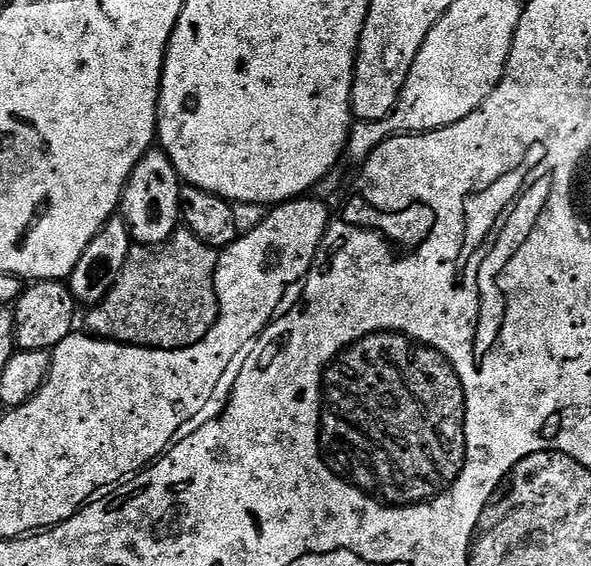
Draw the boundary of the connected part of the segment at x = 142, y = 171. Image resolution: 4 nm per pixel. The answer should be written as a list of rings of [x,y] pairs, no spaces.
[[[150,150],[134,166],[128,184],[124,188],[122,215],[132,231],[137,244],[159,246],[172,239],[182,224],[180,214],[180,189],[182,181],[176,172],[174,162],[163,150]]]

